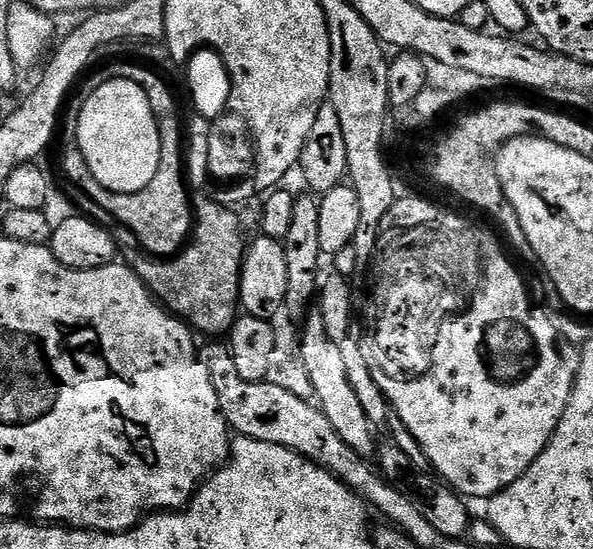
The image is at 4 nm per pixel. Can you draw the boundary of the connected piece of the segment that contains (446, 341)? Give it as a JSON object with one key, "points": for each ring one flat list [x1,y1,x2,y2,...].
{"points":[[495,251,492,258,482,264,481,280,478,282,478,289,468,310,464,314,457,315,455,319,447,320,447,325,443,325,443,333,439,333,439,349,435,349,435,369,430,378,420,384,398,386,387,377,375,377,390,408,399,416,401,423,405,423,409,435,413,435,413,439,417,439,417,443,421,443,421,451,425,451,432,470,436,474,439,472,444,477,440,478,456,494,467,499,472,499,471,497,498,498,501,490,508,489,517,479,521,479,521,475,525,475,529,471,531,465,538,460,550,443,551,436,559,427,559,420,565,415,576,379,572,373,567,373,567,369,563,369,559,357,555,357,556,346,551,345,551,329,555,325,556,322,550,316,539,317,539,307,531,305,531,297,527,294,527,285,523,282,522,275,515,270,514,263,501,251]]}

